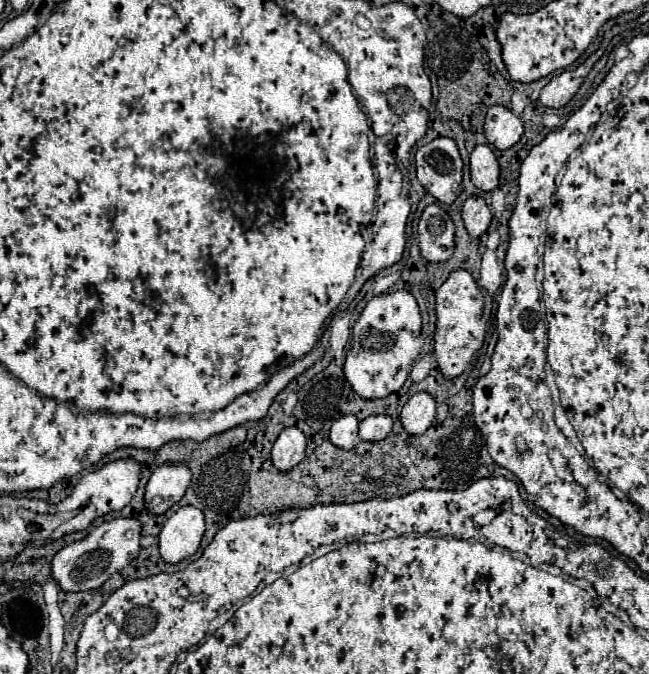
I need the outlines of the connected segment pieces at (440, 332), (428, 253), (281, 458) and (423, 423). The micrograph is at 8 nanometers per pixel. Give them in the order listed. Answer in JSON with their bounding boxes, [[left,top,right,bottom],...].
[[435,270,487,378],[417,204,455,262],[271,428,305,472],[401,392,435,434]]

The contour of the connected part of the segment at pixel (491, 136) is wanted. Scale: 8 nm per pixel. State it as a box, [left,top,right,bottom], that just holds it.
[485,106,523,150]

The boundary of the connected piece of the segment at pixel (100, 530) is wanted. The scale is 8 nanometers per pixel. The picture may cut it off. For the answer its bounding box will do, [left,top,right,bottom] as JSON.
[51,518,141,592]

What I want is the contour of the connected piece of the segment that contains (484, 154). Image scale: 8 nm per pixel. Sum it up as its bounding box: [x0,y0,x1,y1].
[471,144,499,192]

